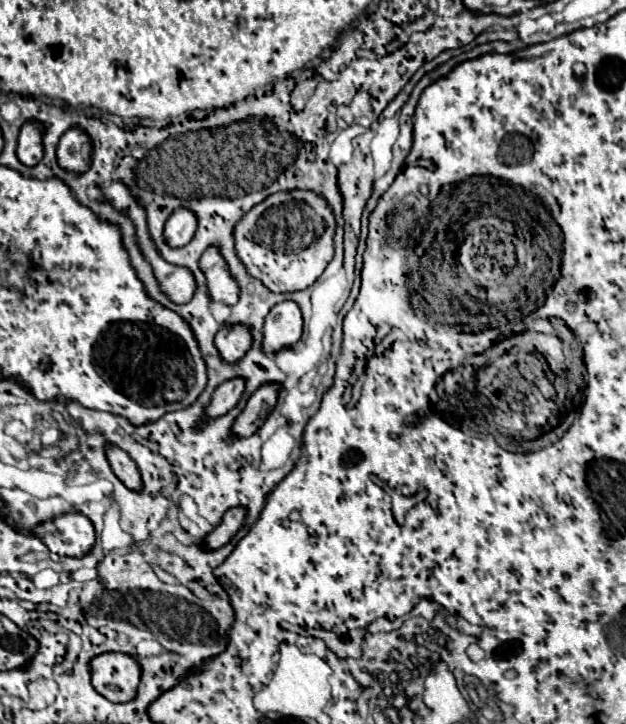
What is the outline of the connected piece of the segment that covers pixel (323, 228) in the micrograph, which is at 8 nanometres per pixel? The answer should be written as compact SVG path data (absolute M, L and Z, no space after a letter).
M315 190L277 192L247 212L235 228L235 248L247 272L273 292L295 292L315 284L335 254L335 214Z

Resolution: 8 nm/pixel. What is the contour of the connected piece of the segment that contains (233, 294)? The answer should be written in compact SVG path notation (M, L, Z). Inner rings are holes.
M209 246L203 252L199 266L203 268L203 272L207 276L211 298L233 306L239 300L239 284L237 284L235 276L229 272L229 266L221 254L221 248Z

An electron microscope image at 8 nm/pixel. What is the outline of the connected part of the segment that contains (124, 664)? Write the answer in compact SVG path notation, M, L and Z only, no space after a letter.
M107 652L91 662L93 686L111 702L129 702L135 698L141 682L141 666L129 654Z

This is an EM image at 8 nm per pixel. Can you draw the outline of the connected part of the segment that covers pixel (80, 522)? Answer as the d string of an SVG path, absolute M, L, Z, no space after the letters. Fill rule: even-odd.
M63 514L49 524L35 528L35 534L43 538L47 548L59 556L83 558L95 546L95 528L83 514Z

